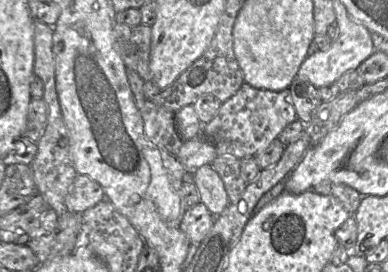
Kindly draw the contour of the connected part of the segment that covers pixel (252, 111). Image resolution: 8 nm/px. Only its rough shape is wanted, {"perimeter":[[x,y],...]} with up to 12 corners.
{"perimeter":[[244,82],[203,126],[218,156],[264,151],[296,119],[288,89]]}

